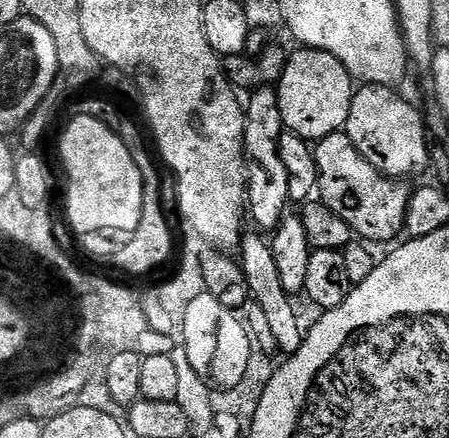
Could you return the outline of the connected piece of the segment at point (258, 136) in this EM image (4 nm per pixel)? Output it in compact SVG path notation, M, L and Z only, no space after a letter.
M265 88L253 90L250 101L246 103L246 125L245 125L245 159L247 171L247 212L253 217L256 226L263 232L270 233L278 228L282 218L286 215L286 205L289 206L288 195L288 171L284 167L284 161L280 158L279 139L285 130L283 117L280 115L279 99L277 90Z

